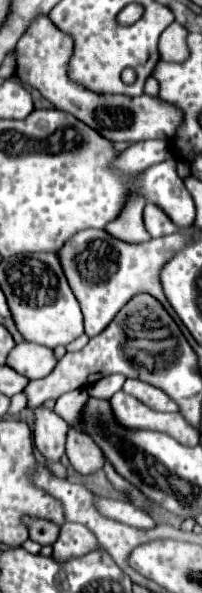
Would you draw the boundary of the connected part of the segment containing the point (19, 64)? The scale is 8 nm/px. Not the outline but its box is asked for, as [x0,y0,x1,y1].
[16,17,182,143]

